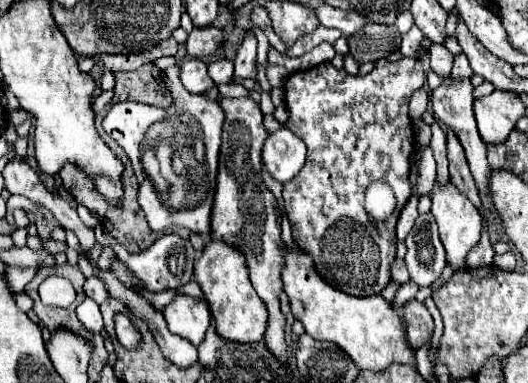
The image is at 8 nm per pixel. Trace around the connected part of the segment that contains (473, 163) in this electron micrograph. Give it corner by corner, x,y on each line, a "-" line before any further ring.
445,78
443,84
439,88
435,88
431,92
431,108
433,108
433,116
437,120
441,120
449,130
453,130
453,134
459,138
463,150
465,150
465,158
469,162
469,168
471,168
471,174
477,182
477,188
479,188
479,194
483,198
489,198
489,188
487,188
487,182
489,182
489,162
487,162
487,156
485,156
485,142
481,140
479,132
477,132
477,124
475,124
475,116
473,116
473,84
469,78
463,78
463,80
455,80
455,78

